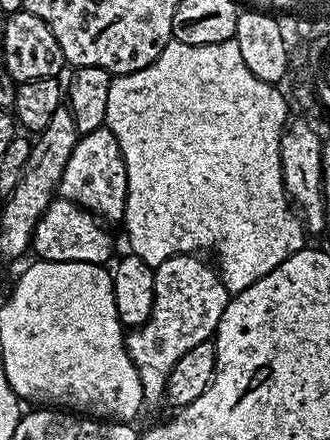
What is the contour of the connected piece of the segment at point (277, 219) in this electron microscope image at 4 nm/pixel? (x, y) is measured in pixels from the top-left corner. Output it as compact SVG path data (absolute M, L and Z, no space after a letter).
M234 39L220 41L216 45L184 45L171 41L148 65L139 71L133 71L127 75L119 75L111 78L108 89L108 109L106 110L105 126L111 133L122 150L126 176L128 177L128 189L126 190L126 239L130 242L129 254L140 257L148 266L156 268L164 261L168 261L174 255L193 255L206 253L202 251L218 251L218 263L216 270L222 278L226 290L237 293L248 289L256 281L260 281L272 269L276 269L290 255L295 255L304 246L304 224L296 214L295 208L288 205L286 186L282 180L282 157L280 147L282 145L282 132L288 126L286 119L286 99L278 92L279 88L272 83L260 81L244 65L244 56L240 53L240 45L236 45Z

